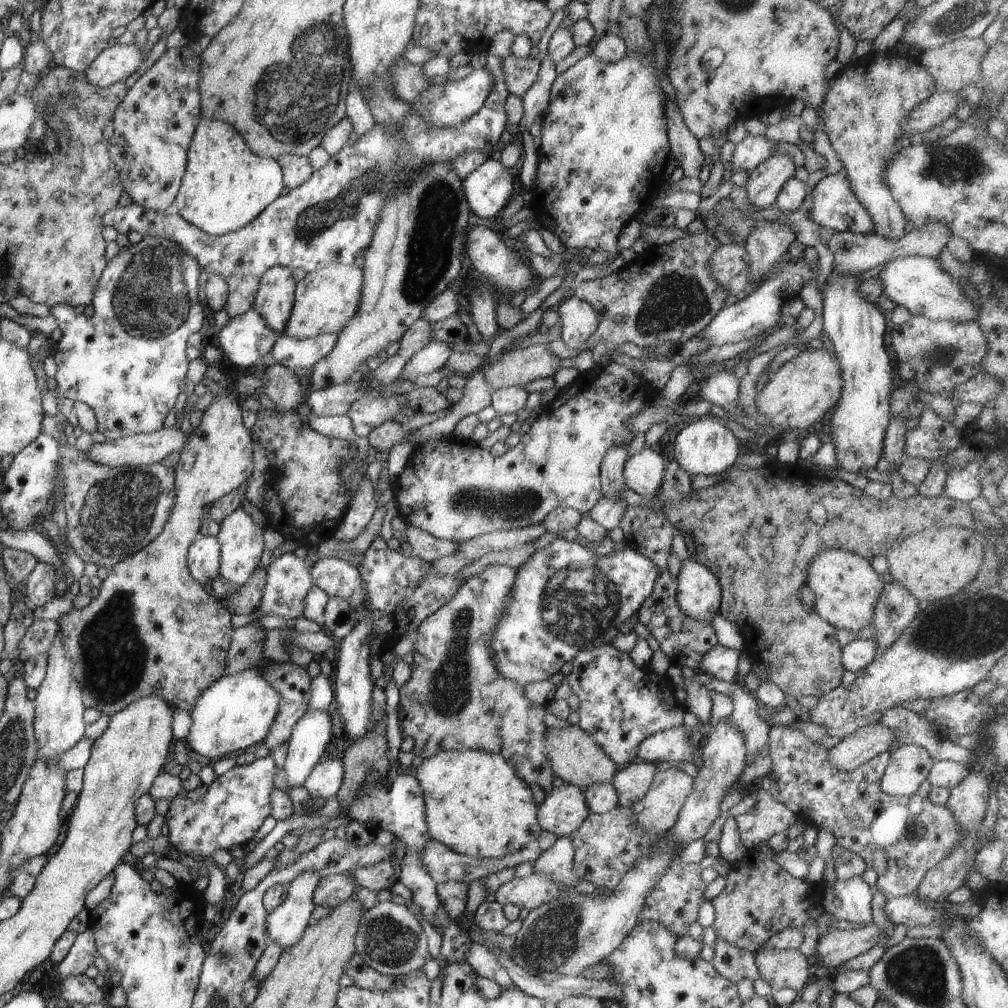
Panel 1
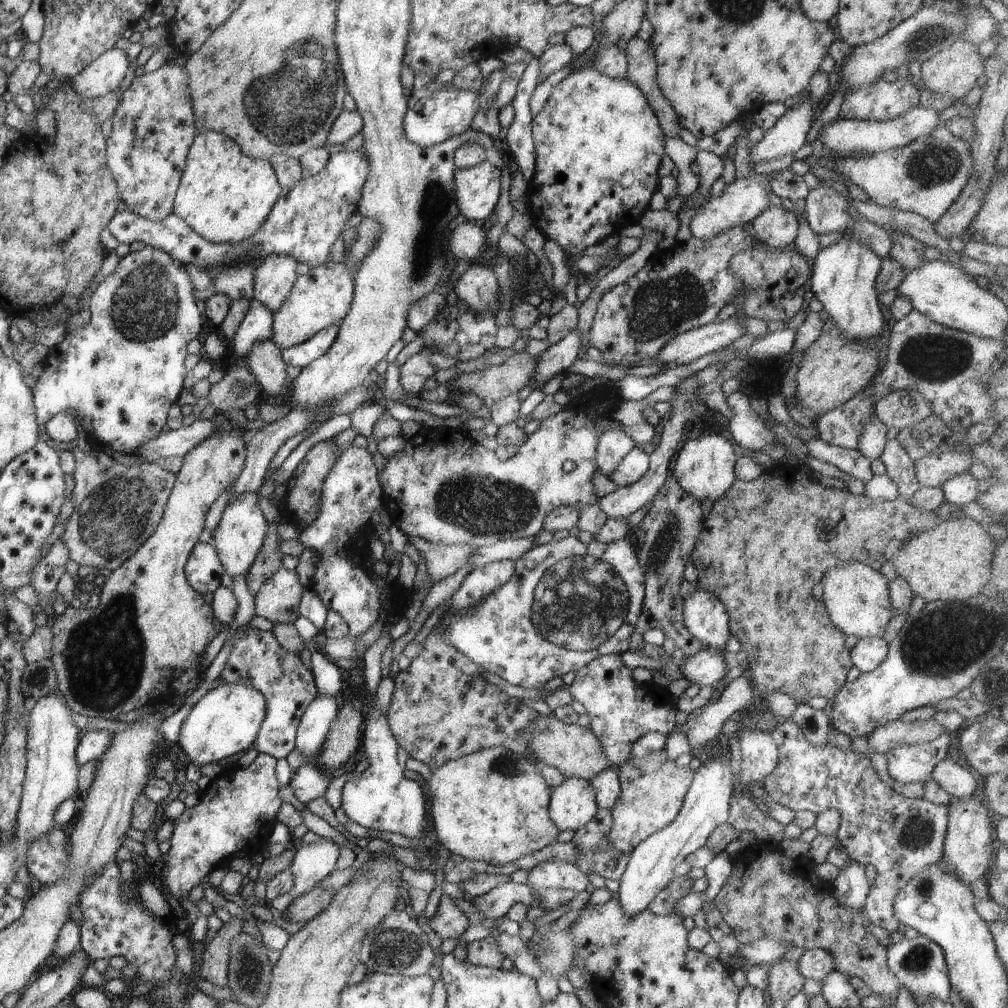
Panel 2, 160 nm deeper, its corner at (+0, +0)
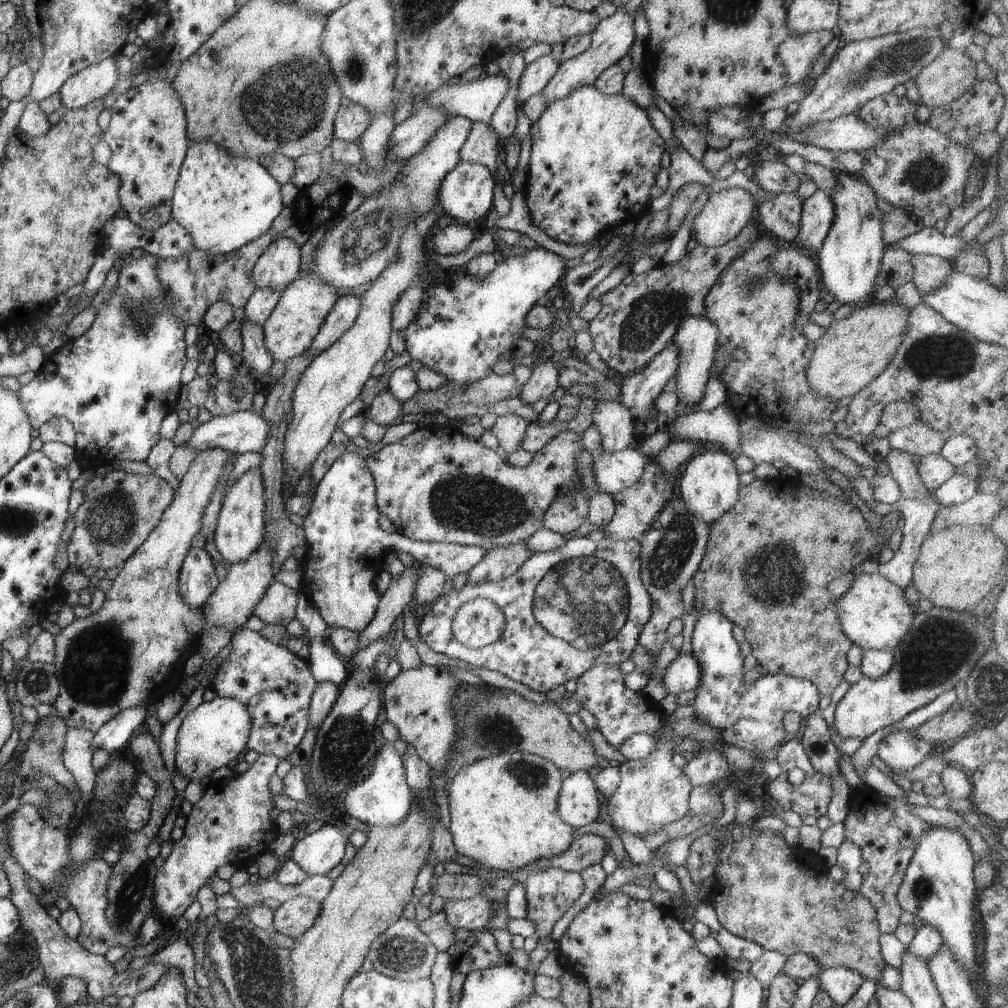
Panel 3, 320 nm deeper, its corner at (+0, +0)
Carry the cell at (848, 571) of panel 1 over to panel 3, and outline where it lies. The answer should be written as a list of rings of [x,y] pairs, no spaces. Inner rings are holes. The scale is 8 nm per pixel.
[[[860,573],[855,575],[852,587],[842,597],[836,599],[837,613],[844,634],[862,650],[878,649],[893,650],[898,646],[902,637],[910,630],[914,617],[919,611],[914,611],[906,599],[904,591],[892,581],[884,578],[880,573]]]

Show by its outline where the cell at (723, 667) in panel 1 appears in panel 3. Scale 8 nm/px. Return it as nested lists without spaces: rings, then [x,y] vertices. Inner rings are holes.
[[[690,653],[679,655],[668,665],[662,675],[662,684],[670,694],[695,690],[701,679],[701,668]]]

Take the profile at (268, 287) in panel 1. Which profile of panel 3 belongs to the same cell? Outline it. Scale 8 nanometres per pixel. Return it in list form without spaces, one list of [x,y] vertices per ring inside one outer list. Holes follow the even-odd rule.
[[[276,237],[258,257],[252,269],[257,288],[284,290],[300,276],[300,249],[293,239]]]

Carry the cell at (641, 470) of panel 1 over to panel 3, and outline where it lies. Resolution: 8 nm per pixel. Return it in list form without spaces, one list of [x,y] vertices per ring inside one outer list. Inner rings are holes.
[[[630,447],[621,451],[596,451],[593,476],[600,491],[613,495],[632,486],[643,473],[648,457]]]

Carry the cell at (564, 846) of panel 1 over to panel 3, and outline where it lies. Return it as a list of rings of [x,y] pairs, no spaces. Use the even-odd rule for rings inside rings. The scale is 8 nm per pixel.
[[[546,867],[541,869],[538,874],[534,874],[528,878],[526,884],[524,884],[524,890],[528,905],[526,918],[530,922],[533,922],[536,929],[534,937],[540,940],[550,936],[554,924],[582,896],[584,882],[580,877],[580,873],[565,871],[556,867]]]

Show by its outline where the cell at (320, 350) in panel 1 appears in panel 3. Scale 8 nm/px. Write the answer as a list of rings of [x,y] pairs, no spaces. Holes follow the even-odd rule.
[[[343,295],[337,298],[326,315],[318,334],[315,334],[310,351],[323,352],[334,344],[355,322],[361,309],[360,295]]]

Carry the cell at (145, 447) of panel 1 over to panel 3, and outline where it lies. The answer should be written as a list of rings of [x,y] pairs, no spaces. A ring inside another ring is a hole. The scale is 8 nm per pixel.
[[[252,408],[238,411],[231,415],[213,416],[210,421],[199,425],[194,430],[190,440],[183,445],[197,451],[219,448],[228,450],[230,453],[238,453],[239,455],[247,452],[261,452],[268,440],[270,429],[270,423],[262,416],[262,413],[256,412]]]

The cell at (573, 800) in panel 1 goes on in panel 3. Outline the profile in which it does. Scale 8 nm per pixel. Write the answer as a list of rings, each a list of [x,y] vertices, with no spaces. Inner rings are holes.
[[[576,771],[562,781],[557,798],[561,819],[575,829],[600,816],[598,790],[589,771]]]

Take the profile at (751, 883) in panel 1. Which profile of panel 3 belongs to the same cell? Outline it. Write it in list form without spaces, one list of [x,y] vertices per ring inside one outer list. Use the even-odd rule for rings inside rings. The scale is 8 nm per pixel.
[[[734,820],[725,827],[722,827],[725,828],[725,833],[721,838],[721,847],[718,848],[718,846],[716,846],[716,859],[718,861],[715,866],[715,871],[713,872],[715,883],[706,896],[708,902],[714,907],[720,924],[728,932],[740,938],[755,942],[766,951],[776,951],[783,954],[785,957],[792,956],[796,953],[806,953],[808,956],[814,958],[822,971],[832,967],[849,968],[850,970],[859,972],[865,979],[870,979],[878,983],[883,966],[886,963],[880,953],[880,943],[878,939],[880,938],[881,932],[879,931],[876,909],[873,907],[873,904],[862,895],[859,890],[850,890],[848,887],[845,887],[843,882],[830,880],[830,877],[826,876],[824,870],[822,870],[822,872],[816,872],[816,870],[812,870],[812,868],[802,868],[802,864],[800,864],[800,860],[798,860],[798,856],[796,856],[796,850],[794,850],[794,847],[787,845],[782,833],[772,831],[772,829],[755,831],[752,829],[752,826],[753,823],[740,823]]]

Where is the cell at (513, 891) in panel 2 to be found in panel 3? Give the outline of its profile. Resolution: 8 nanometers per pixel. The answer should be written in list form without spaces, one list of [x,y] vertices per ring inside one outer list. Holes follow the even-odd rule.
[[[482,894],[471,899],[449,900],[443,911],[450,926],[466,928],[466,930],[477,931],[486,929],[489,918],[493,913],[491,899]]]

